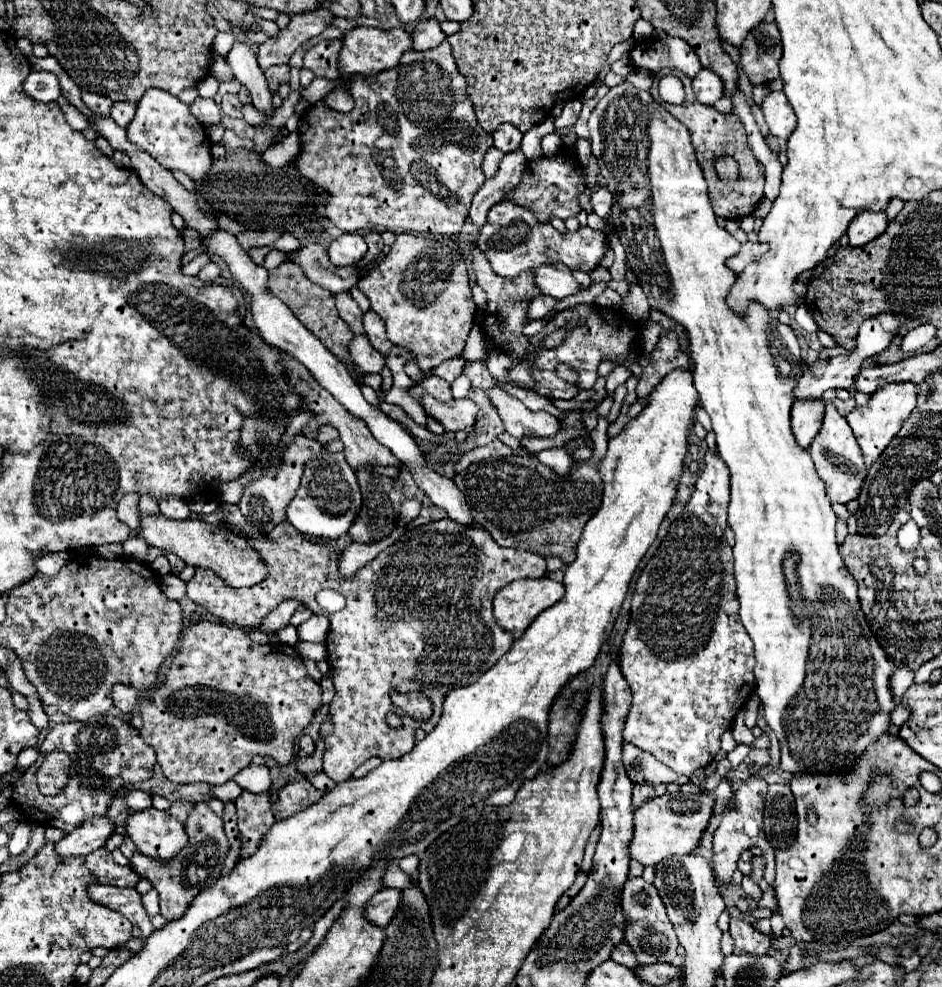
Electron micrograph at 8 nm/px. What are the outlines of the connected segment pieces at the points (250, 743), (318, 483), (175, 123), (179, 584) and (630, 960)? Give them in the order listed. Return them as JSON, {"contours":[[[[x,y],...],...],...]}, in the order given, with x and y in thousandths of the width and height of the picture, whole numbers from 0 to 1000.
{"contours":[[[[212,629],[193,639],[176,686],[153,704],[149,712],[153,730],[149,745],[163,757],[174,787],[185,795],[210,791],[236,795],[255,779],[263,777],[270,765],[289,767],[295,775],[306,775],[312,767],[312,751],[331,730],[340,708],[342,698],[327,684],[312,656],[299,651],[276,653],[270,651],[257,635],[236,629]]],[[[342,453],[342,457],[325,469],[321,489],[304,516],[304,524],[318,540],[348,548],[369,540],[376,524],[380,522],[382,512],[384,504],[378,479],[367,469],[365,459],[352,459],[346,453]]],[[[172,90],[155,92],[155,96],[146,102],[144,117],[134,133],[138,143],[159,155],[172,169],[195,173],[208,187],[219,181],[225,167],[223,141],[219,139],[219,131],[210,125],[210,121],[204,119],[200,106],[189,98],[174,94]]],[[[176,583],[176,585],[172,585],[170,587],[170,597],[183,609],[189,609],[189,607],[193,607],[197,603],[197,591],[189,583]]],[[[665,955],[656,957],[656,959],[652,961],[652,966],[648,968],[648,972],[650,972],[650,974],[656,974],[658,978],[662,978],[662,980],[667,980],[667,982],[675,982],[675,980],[677,980],[675,970],[673,970],[671,961],[669,961]]]]}

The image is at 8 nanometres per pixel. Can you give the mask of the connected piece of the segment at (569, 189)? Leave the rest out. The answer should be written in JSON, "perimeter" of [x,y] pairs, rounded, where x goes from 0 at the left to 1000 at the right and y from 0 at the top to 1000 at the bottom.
{"perimeter":[[[599,149],[588,159],[577,157],[567,163],[561,163],[552,187],[546,189],[541,196],[537,196],[535,204],[544,204],[552,210],[563,212],[573,226],[584,226],[586,220],[601,224],[603,220],[611,220],[618,214],[614,200],[616,200],[616,196],[620,196],[620,191],[622,191],[622,183],[616,177],[614,159],[607,151]]]}

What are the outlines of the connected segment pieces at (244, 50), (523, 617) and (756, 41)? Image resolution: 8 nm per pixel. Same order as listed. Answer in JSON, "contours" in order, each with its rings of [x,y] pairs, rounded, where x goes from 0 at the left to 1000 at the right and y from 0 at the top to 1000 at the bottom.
{"contours":[[[[248,44],[246,52],[240,56],[240,62],[246,70],[246,76],[261,86],[261,90],[265,92],[268,98],[268,106],[282,114],[282,119],[289,119],[291,108],[289,108],[289,94],[285,92],[282,80],[278,70],[272,64],[272,58],[268,54],[268,50],[263,46],[257,44]]],[[[584,585],[552,587],[552,589],[537,593],[524,605],[524,625],[533,637],[546,641],[546,645],[552,645],[558,639],[558,635],[573,623],[573,619],[577,619],[584,613],[588,613],[590,609],[594,609],[597,603],[599,603],[599,593],[592,589],[586,589]]],[[[809,21],[786,46],[786,66],[798,86],[813,86],[828,78],[826,64],[830,58],[830,42],[822,23]]]]}

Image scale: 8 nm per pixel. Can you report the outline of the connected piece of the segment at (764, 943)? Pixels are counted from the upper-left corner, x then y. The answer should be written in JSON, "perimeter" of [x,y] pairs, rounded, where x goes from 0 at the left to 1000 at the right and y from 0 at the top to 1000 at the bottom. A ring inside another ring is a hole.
{"perimeter":[[[775,931],[775,947],[781,953],[781,966],[813,966],[817,959],[817,949],[800,943],[794,935],[786,931]]]}

